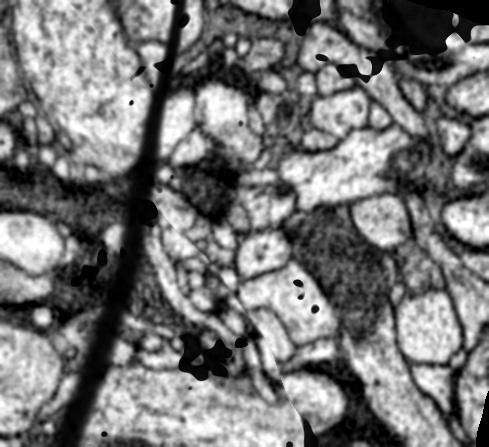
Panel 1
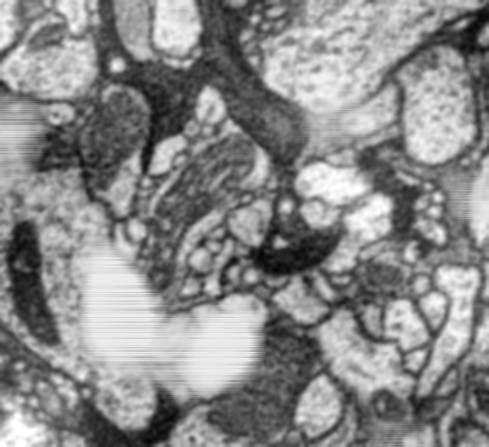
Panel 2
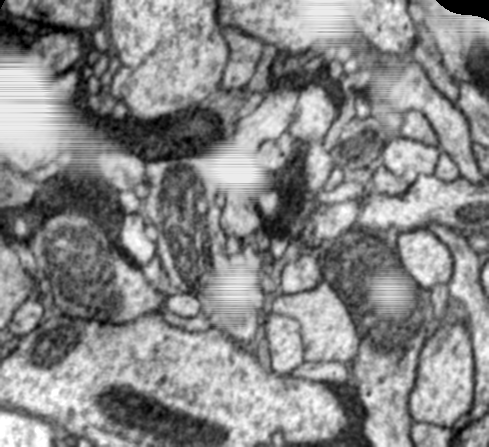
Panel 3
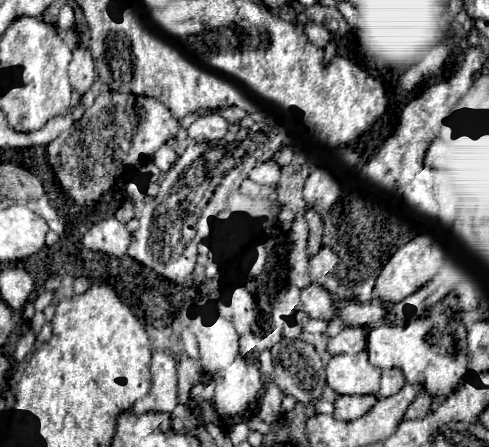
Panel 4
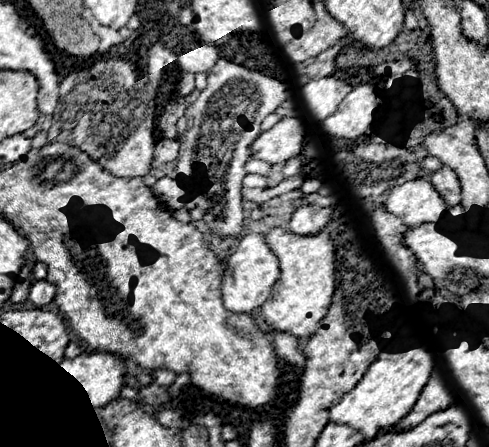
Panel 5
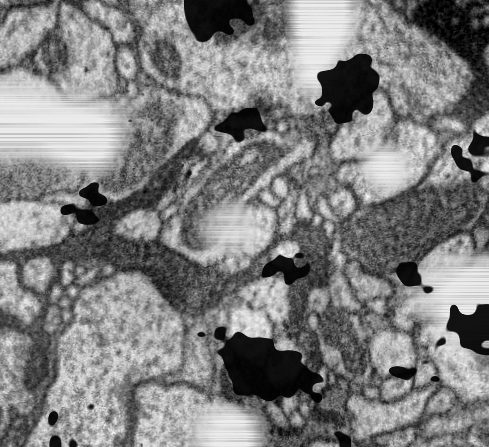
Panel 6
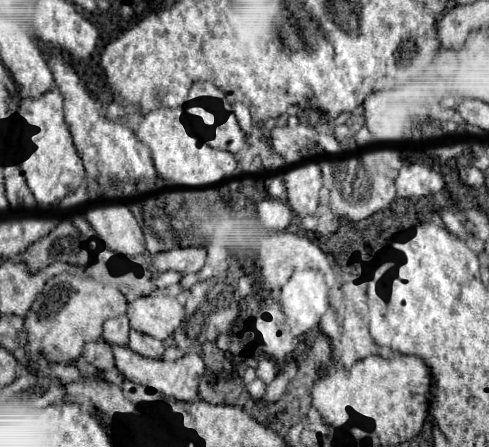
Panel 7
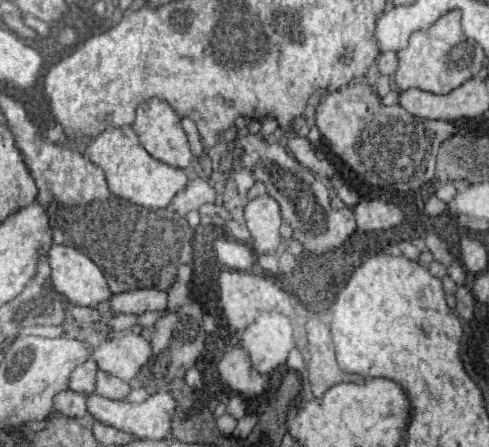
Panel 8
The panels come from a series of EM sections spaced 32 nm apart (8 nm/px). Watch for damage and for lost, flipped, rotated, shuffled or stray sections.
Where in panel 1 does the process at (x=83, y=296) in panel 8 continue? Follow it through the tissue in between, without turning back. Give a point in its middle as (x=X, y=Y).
(x=383, y=219)

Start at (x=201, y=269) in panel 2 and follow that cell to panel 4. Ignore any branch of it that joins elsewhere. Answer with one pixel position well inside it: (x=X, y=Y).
(x=264, y=173)

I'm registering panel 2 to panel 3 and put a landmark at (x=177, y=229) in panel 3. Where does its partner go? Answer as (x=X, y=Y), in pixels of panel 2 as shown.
(x=196, y=178)

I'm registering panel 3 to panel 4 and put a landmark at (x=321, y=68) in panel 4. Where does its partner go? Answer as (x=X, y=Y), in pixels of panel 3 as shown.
(x=277, y=429)

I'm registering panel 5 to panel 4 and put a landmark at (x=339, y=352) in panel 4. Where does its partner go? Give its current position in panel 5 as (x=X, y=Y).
(x=388, y=207)

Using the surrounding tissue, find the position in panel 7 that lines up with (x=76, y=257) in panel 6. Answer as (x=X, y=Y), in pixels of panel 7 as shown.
(x=474, y=212)

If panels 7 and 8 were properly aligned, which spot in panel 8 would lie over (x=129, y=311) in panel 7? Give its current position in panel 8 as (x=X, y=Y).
(x=96, y=356)

